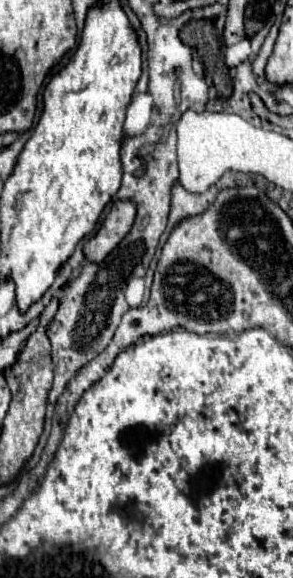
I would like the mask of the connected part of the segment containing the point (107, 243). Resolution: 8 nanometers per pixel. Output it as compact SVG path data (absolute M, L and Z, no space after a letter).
M115 200L105 216L99 232L83 246L83 254L89 262L103 262L105 256L125 238L135 220L135 204L131 200Z

